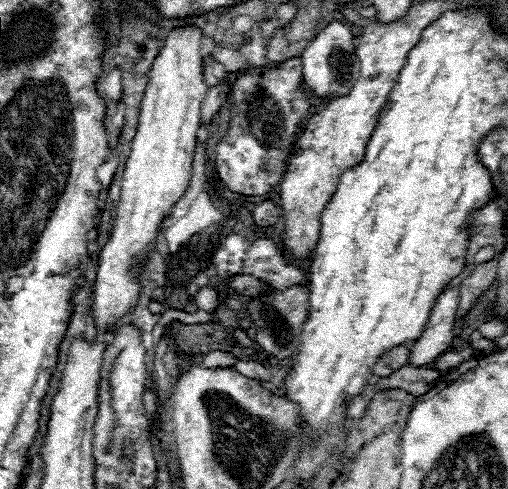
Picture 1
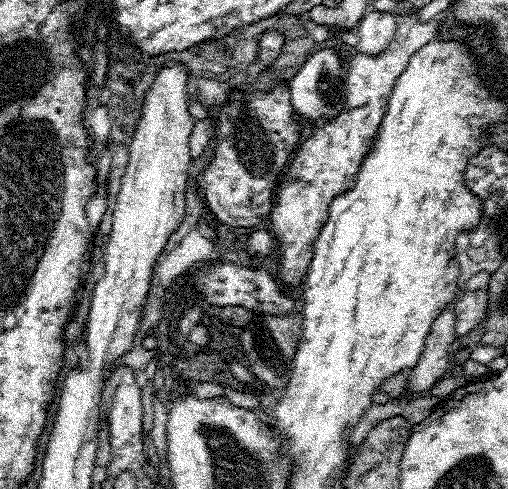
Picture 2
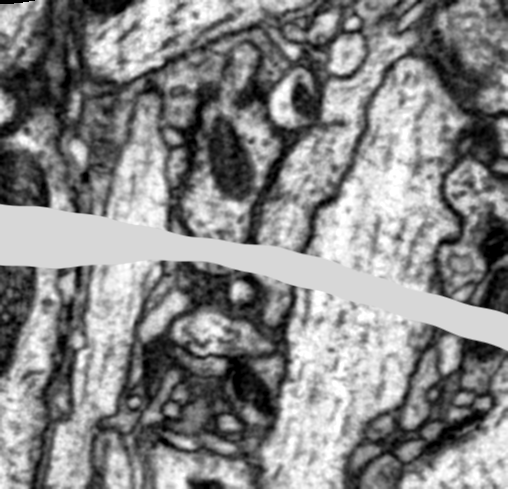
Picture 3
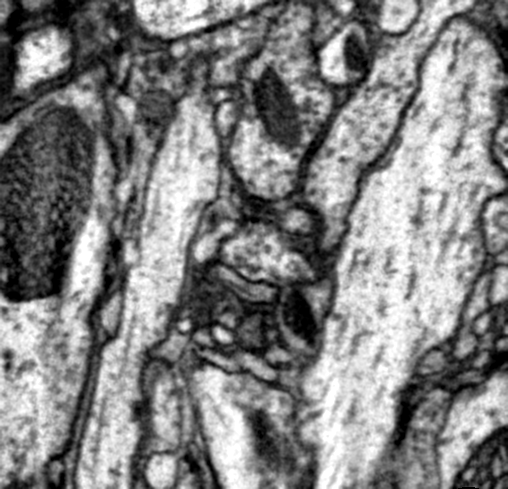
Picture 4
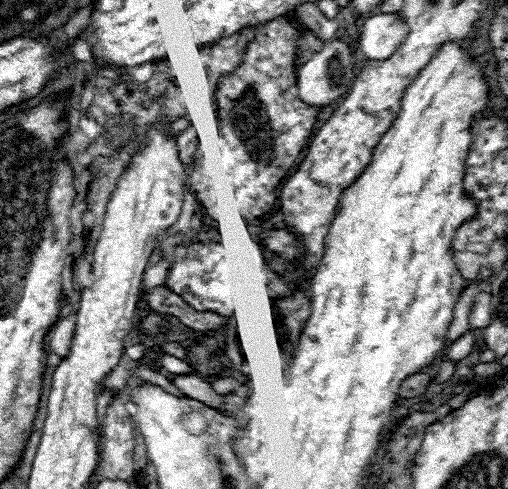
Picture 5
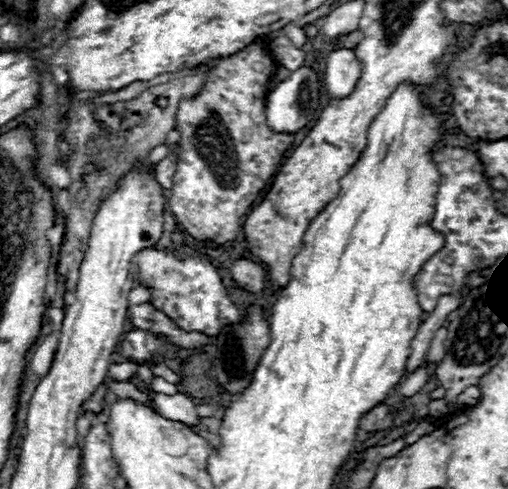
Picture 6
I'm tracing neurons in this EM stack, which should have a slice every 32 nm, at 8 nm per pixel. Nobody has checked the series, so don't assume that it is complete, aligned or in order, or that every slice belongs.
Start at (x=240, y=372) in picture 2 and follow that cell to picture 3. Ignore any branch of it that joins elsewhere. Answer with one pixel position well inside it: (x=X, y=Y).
(x=227, y=424)

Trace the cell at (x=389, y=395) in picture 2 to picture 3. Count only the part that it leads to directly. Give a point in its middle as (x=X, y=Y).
(x=383, y=428)

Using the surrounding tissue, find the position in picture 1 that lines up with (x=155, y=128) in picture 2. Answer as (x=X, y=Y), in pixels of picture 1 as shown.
(x=166, y=95)

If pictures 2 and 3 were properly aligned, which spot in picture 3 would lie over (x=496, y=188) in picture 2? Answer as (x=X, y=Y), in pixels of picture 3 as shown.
(x=476, y=202)

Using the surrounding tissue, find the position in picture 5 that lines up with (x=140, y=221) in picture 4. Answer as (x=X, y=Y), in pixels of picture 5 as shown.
(x=97, y=245)

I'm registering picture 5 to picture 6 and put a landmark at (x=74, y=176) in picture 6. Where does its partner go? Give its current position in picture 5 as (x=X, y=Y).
(x=92, y=155)

